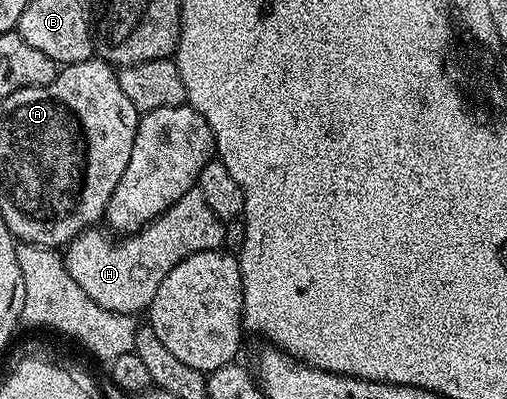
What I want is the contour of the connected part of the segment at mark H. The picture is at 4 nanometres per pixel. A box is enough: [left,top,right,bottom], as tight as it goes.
[62,188,224,316]

